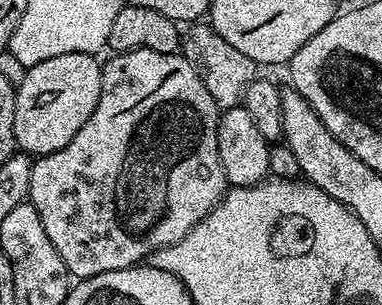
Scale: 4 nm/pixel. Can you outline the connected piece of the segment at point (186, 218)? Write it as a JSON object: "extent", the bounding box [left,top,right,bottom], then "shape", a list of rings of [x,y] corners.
{"extent":[28,49,229,279],"shape":[[[139,49],[118,53],[109,58],[109,61],[105,60],[102,65],[102,95],[98,99],[94,115],[86,119],[82,131],[78,131],[78,135],[74,135],[74,139],[70,139],[70,143],[66,143],[62,151],[35,158],[30,171],[28,201],[38,211],[42,227],[46,227],[46,235],[50,235],[50,243],[54,243],[58,255],[62,255],[62,263],[66,263],[69,274],[76,279],[102,275],[106,271],[129,269],[132,265],[139,265],[145,259],[151,258],[155,249],[165,249],[178,243],[223,199],[229,188],[228,180],[222,171],[222,159],[218,159],[218,123],[222,110],[214,103],[214,95],[206,91],[206,83],[202,83],[198,71],[190,68],[179,52],[163,53]]]}

